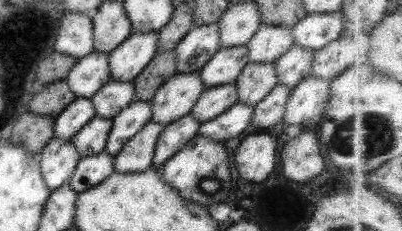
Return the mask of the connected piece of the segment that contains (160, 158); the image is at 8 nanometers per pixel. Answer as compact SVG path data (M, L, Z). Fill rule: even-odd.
M190 114L164 125L158 136L151 164L158 167L173 154L182 150L188 140L192 140L197 135L198 125L199 122Z

